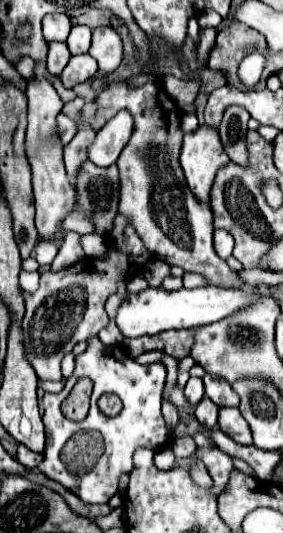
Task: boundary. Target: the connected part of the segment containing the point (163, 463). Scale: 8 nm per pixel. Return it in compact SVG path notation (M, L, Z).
M165 447L165 449L161 449L161 451L155 453L155 467L157 469L167 471L167 469L173 467L173 463L175 463L175 455L173 455L173 451L169 447Z

